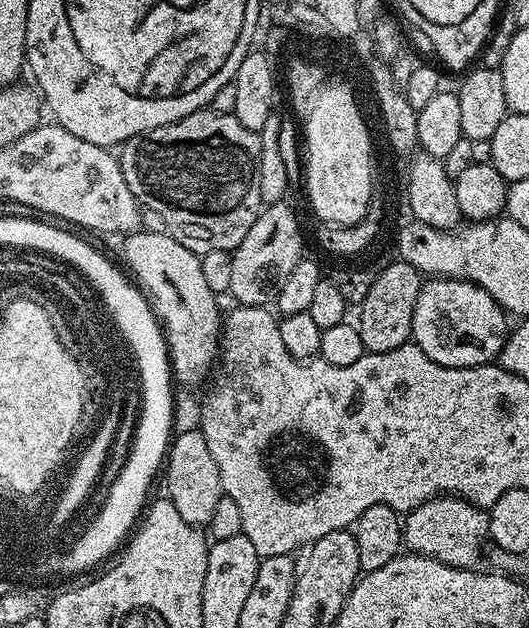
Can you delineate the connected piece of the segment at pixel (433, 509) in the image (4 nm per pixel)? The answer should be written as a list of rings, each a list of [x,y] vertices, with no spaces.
[[[440,495],[434,499],[427,499],[420,507],[414,507],[406,512],[403,524],[403,541],[408,552],[416,555],[428,555],[430,559],[436,559],[447,563],[450,567],[474,568],[475,563],[483,555],[483,542],[489,539],[489,515],[482,507],[474,507],[471,503],[453,495]]]

